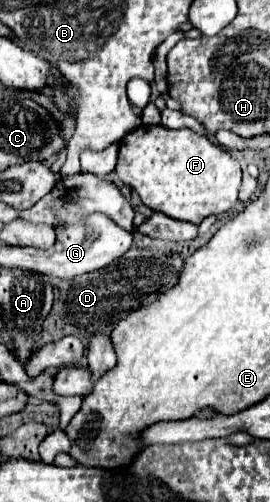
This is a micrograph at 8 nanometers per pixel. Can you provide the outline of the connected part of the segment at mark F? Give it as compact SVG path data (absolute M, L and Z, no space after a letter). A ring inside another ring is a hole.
M159 124L135 128L131 134L127 134L127 138L121 140L115 172L123 184L131 186L131 190L139 194L141 202L147 208L191 224L201 224L211 214L221 216L225 212L231 212L239 202L239 186L241 186L239 162L227 150L213 144L207 136L199 136L191 130L169 130Z

